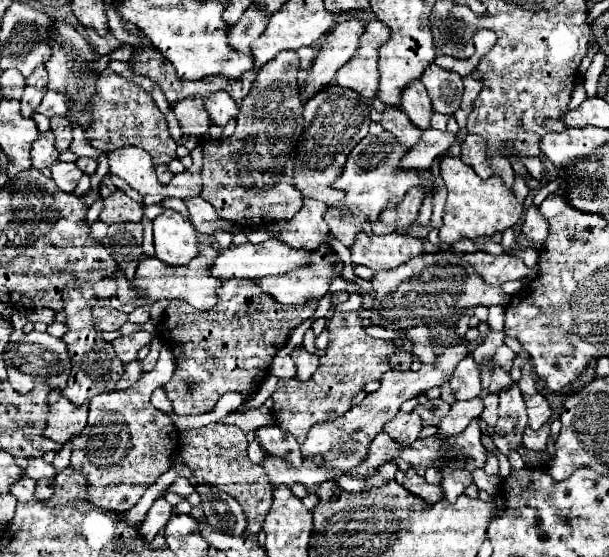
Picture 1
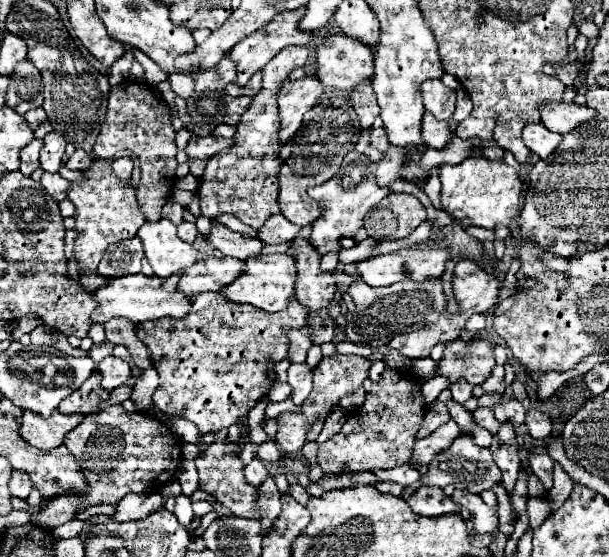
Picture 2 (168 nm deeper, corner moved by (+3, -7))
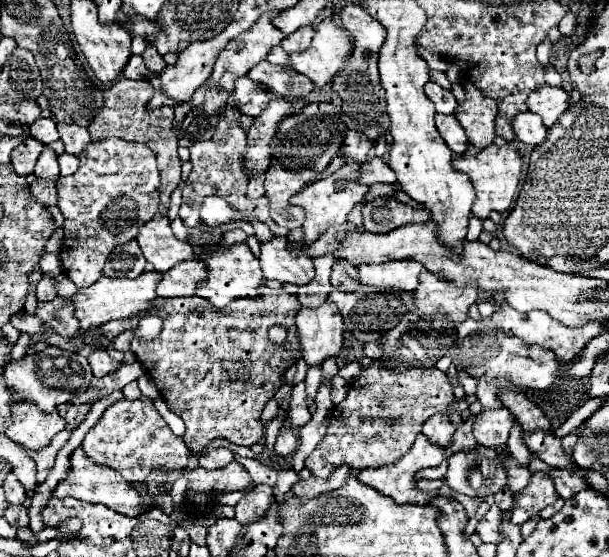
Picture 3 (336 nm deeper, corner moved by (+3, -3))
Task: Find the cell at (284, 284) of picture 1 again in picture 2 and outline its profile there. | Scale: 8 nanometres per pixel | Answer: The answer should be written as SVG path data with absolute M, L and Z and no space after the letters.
M259 255L245 261L247 267L243 267L243 275L239 279L233 279L227 287L223 287L223 297L231 303L249 303L263 311L277 313L283 311L289 303L289 297L295 295L295 259L289 255Z

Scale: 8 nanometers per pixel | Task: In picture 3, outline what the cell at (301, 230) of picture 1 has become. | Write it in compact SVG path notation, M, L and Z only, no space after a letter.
M325 299L319 307L303 307L295 323L307 365L321 365L327 357L339 357L345 329L335 303Z

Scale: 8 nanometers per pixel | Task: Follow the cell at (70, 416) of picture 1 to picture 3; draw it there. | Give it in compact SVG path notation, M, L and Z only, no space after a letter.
M13 399L11 405L11 415L13 415L13 427L5 431L5 435L33 451L41 451L49 447L53 435L65 429L65 419L57 413L43 413L39 411L33 403L19 403Z

